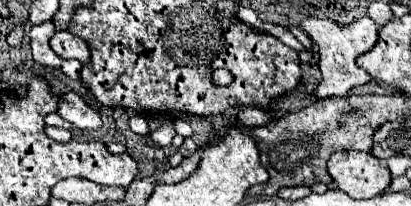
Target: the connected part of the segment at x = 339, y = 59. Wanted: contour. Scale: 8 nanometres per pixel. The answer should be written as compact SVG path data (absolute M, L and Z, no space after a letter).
M368 16L352 22L350 26L338 26L332 20L318 20L318 18L304 18L300 22L300 28L312 38L314 44L318 44L318 54L320 54L320 70L322 70L322 84L314 90L314 96L326 98L326 96L346 96L354 86L368 84L372 76L356 64L356 58L360 54L366 54L372 50L378 42L378 30L380 26L370 20Z

